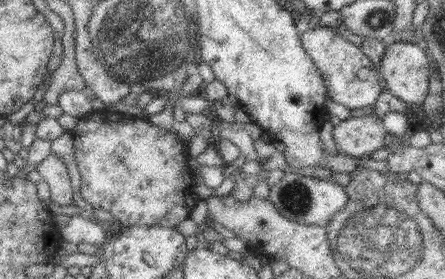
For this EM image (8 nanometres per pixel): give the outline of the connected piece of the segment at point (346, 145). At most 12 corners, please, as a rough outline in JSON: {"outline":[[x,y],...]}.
{"outline":[[374,113],[333,125],[337,150],[357,159],[384,147]]}

